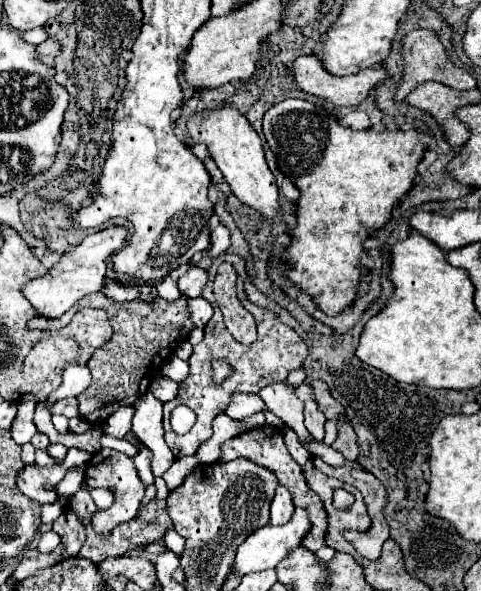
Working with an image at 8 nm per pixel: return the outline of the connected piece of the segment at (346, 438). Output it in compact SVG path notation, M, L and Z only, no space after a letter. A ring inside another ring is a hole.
M338 423L338 439L332 443L332 449L340 451L348 461L354 461L358 457L358 445L356 445L356 433L352 429L352 425L342 425Z

